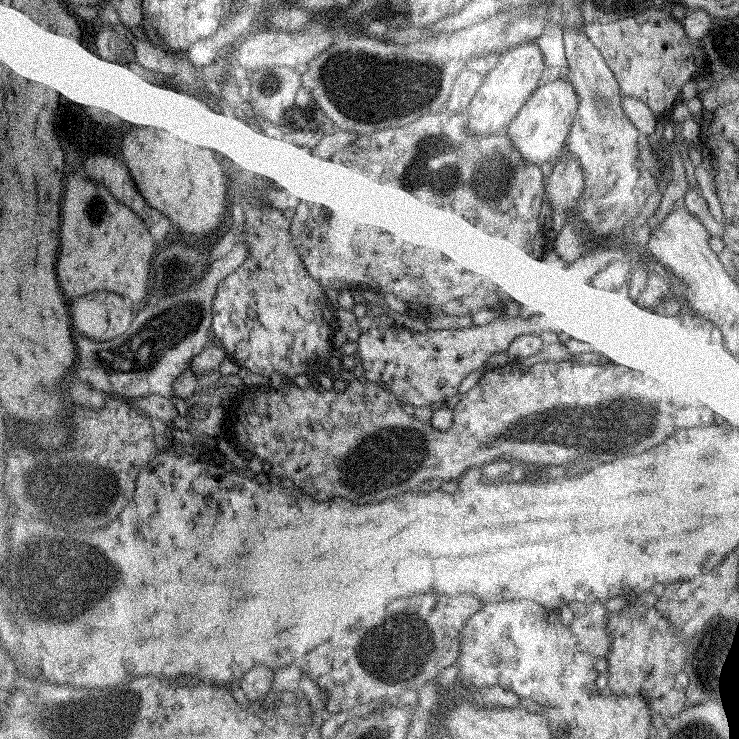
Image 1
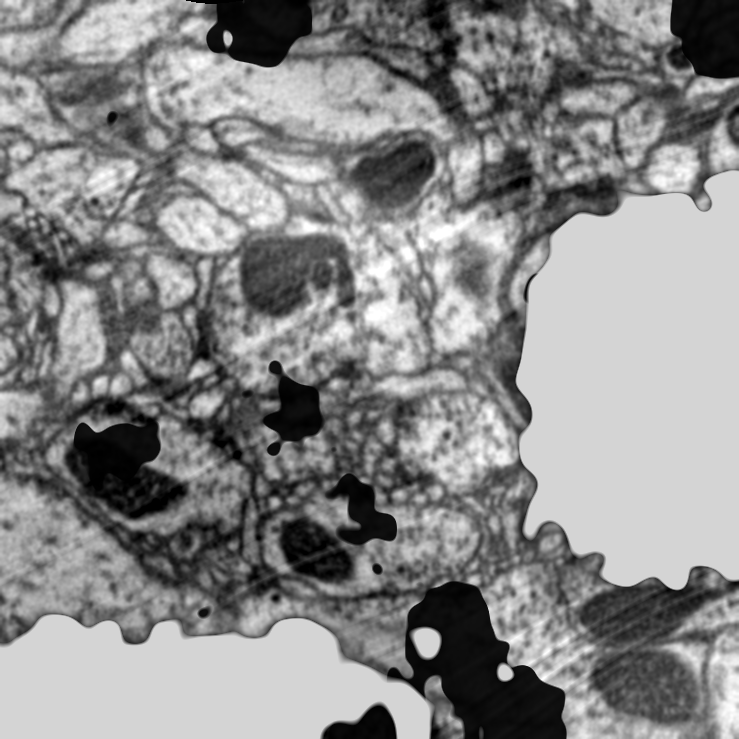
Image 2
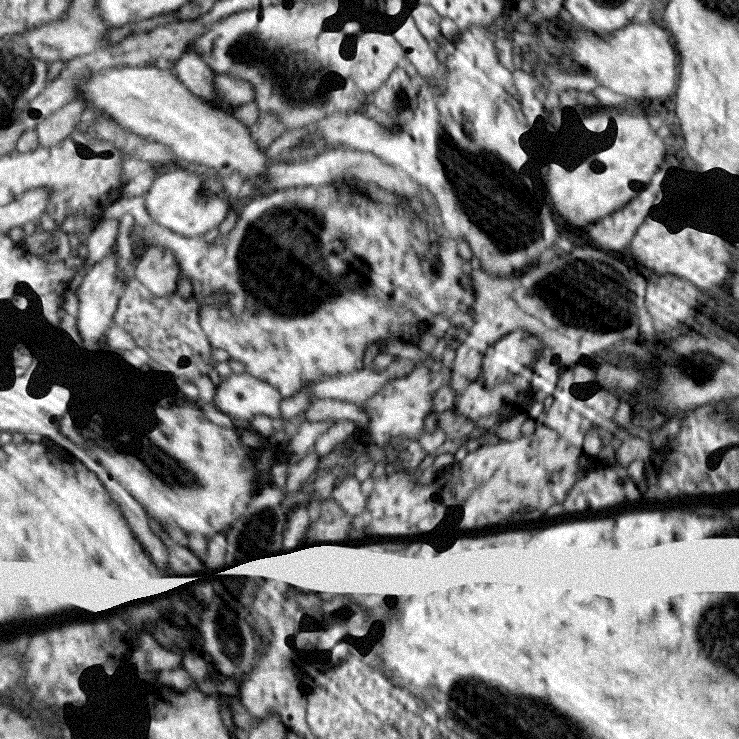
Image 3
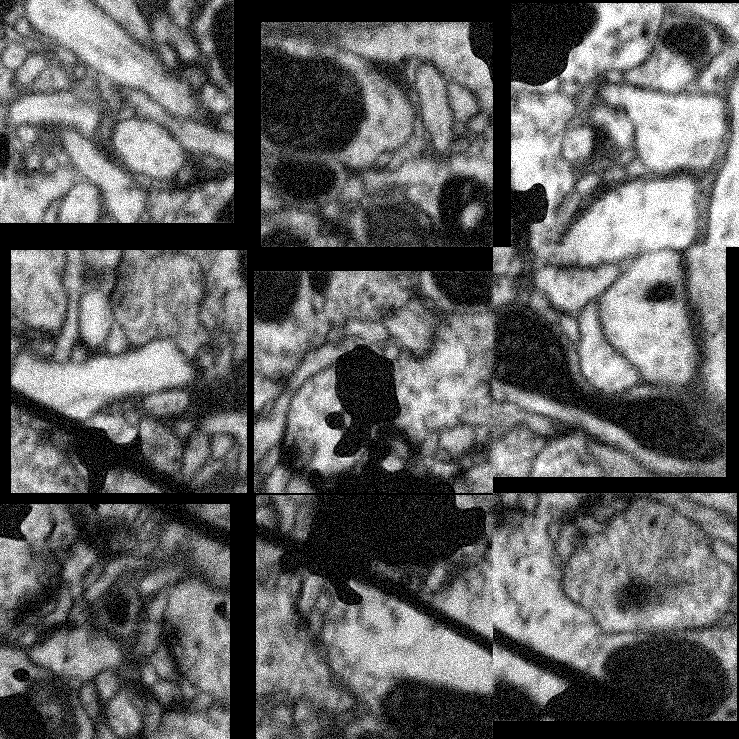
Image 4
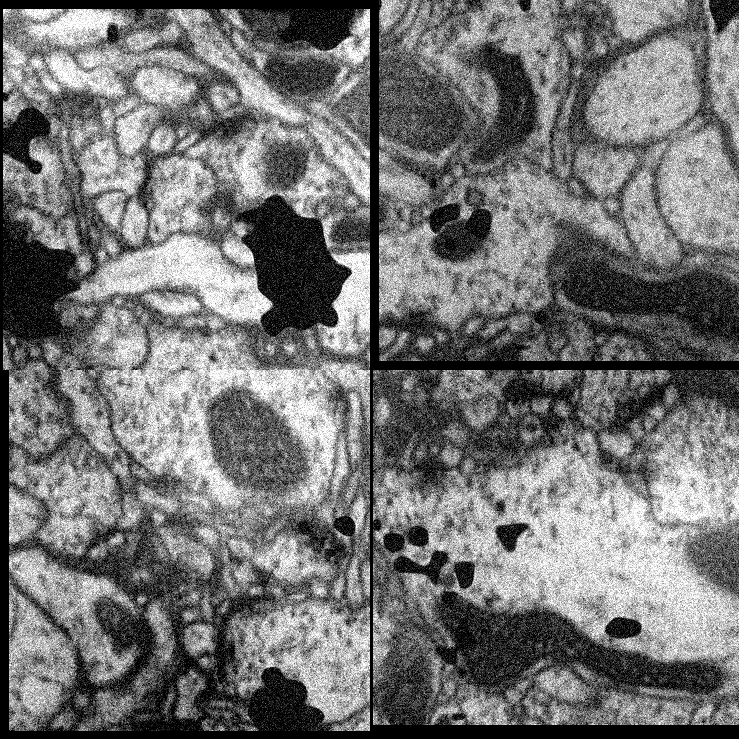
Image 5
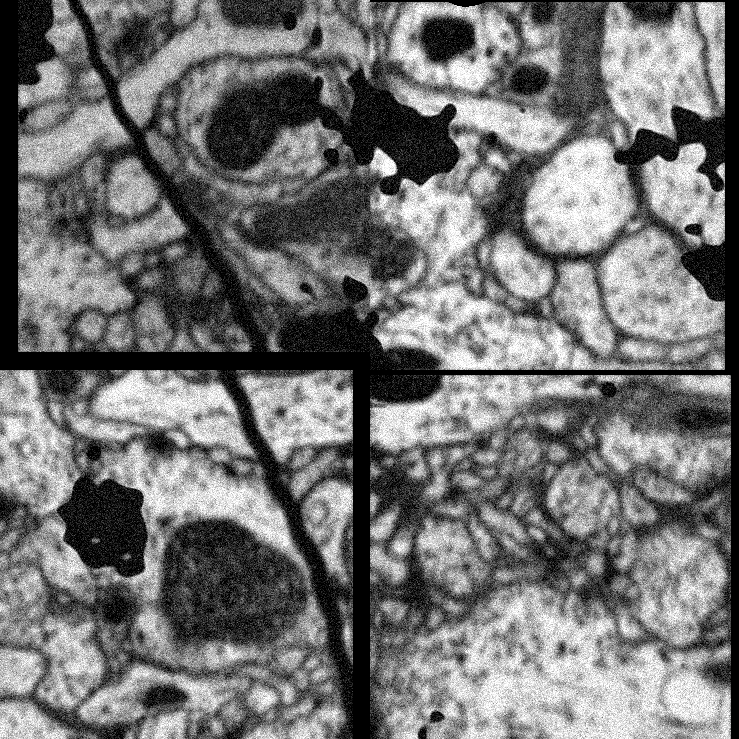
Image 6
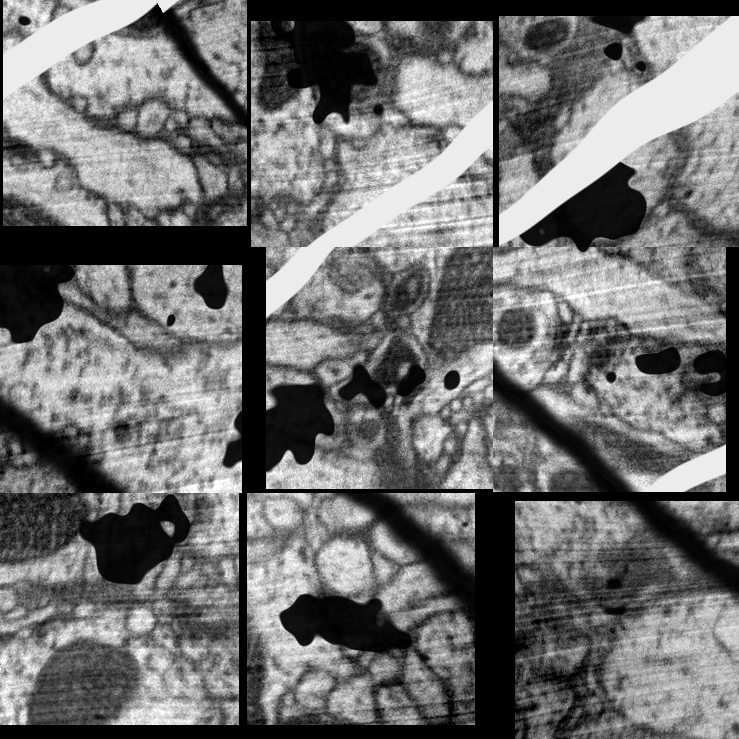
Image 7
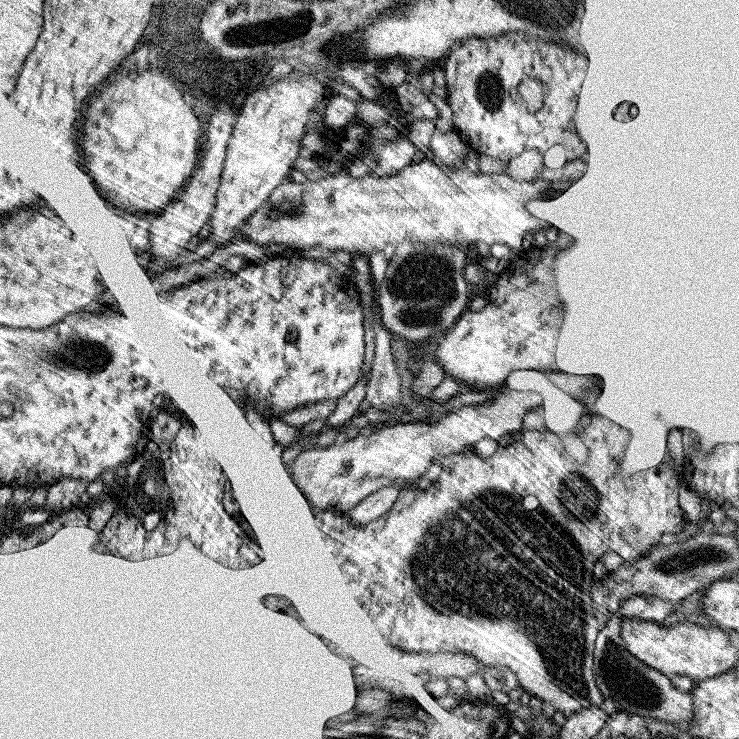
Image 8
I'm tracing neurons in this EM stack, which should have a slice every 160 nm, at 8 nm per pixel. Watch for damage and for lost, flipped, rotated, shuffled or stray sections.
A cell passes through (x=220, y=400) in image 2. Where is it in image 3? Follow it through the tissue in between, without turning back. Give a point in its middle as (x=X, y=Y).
(x=247, y=393)

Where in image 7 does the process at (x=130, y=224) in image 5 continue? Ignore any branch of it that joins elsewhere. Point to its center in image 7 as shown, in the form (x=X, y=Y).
(x=351, y=702)

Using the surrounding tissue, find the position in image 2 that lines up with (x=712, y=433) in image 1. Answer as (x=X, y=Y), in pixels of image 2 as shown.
(x=28, y=485)

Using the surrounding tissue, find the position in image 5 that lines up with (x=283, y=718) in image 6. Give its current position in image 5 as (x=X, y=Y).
(x=303, y=586)

